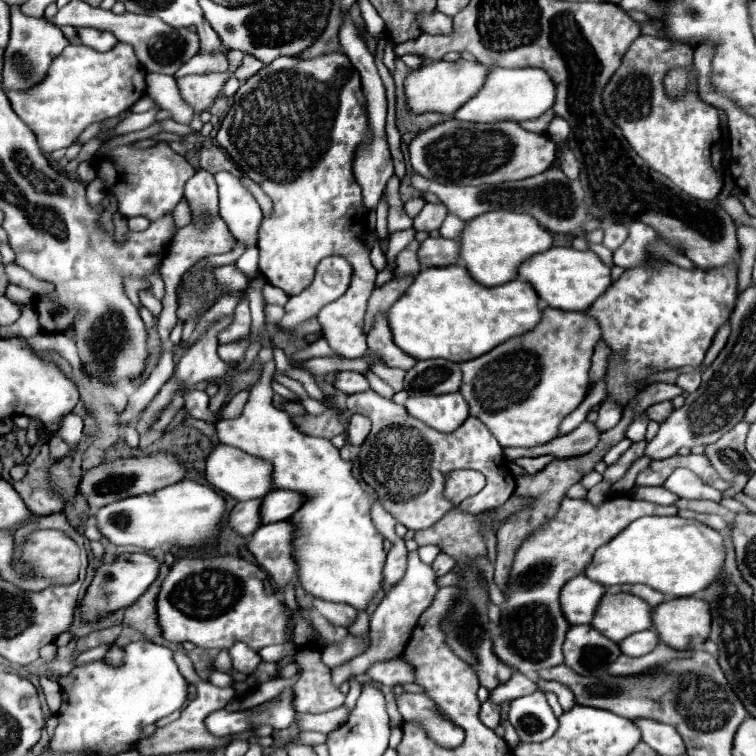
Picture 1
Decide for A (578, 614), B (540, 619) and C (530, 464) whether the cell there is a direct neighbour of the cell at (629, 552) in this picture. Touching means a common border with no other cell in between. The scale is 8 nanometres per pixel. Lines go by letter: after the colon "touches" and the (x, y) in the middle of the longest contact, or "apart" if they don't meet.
A: touches (594, 580)
B: touches (623, 529)
C: apart

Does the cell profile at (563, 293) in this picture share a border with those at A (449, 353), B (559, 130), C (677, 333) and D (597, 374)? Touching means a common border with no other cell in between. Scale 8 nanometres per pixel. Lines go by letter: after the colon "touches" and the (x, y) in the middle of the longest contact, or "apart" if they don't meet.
A: touches (531, 287)
B: apart
C: touches (598, 297)
D: apart

